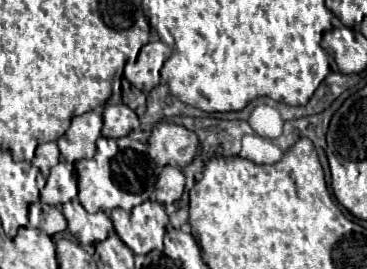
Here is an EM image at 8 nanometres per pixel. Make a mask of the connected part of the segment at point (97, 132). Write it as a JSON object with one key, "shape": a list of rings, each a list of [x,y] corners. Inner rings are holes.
{"shape":[[[87,112],[71,120],[69,130],[57,140],[61,156],[67,162],[93,158],[97,150],[97,138],[101,136],[103,118],[99,112]]]}

